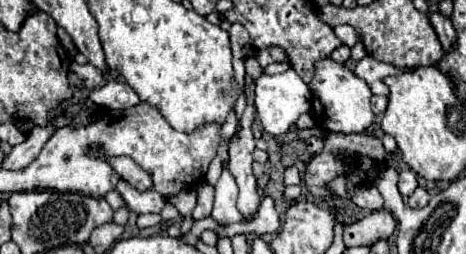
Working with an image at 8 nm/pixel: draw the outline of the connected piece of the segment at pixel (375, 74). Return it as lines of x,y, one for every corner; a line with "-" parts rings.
365,56
363,60
357,62
357,68
353,70
355,76
359,76
361,80
365,80
371,88
373,94
379,94
379,96
387,96
389,94
389,88
383,84
383,78
385,76
391,76
391,74
397,74
401,72
403,68
395,68
391,64
385,64
385,62
379,62
371,56

